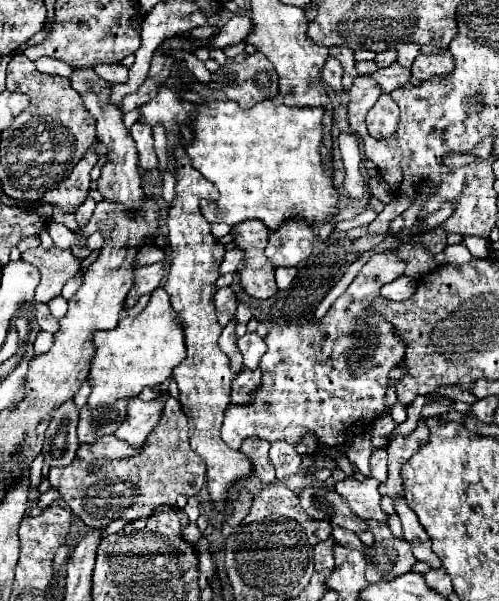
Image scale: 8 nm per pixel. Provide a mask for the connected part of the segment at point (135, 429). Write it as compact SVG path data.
M132 398L126 406L126 420L116 430L116 436L132 444L134 448L142 448L148 434L158 424L162 408L164 408L164 402L160 400L144 402L140 398Z

